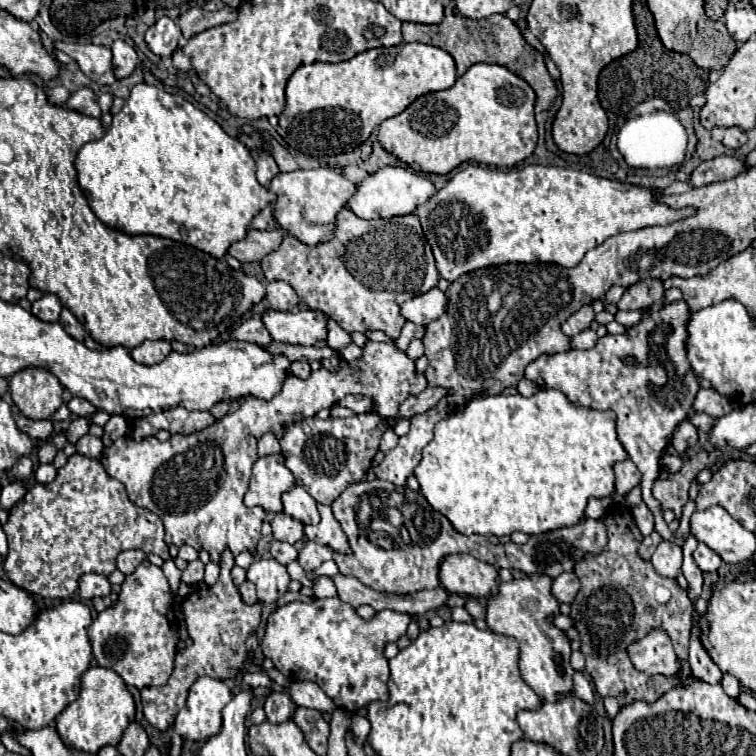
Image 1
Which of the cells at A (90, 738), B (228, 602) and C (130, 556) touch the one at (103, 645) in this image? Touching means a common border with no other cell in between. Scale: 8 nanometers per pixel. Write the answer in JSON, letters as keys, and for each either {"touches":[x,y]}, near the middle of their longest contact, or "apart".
{"A":{"touches":[115,672]},"B":{"touches":[167,679]},"C":{"touches":[135,567]}}

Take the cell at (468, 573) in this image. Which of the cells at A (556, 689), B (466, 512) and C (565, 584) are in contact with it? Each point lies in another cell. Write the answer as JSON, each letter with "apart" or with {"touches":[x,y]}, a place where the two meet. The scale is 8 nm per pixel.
{"A":{"touches":[495,593]},"B":"apart","C":"apart"}

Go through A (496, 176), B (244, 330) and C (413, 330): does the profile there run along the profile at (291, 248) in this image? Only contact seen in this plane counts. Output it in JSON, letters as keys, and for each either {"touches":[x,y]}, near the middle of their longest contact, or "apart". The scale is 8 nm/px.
{"A":{"touches":[428,243]},"B":"apart","C":{"touches":[400,331]}}

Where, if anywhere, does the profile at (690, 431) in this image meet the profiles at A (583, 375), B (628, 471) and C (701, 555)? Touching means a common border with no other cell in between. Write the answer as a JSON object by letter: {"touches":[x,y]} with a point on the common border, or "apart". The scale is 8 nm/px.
{"A":{"touches":[676,428]},"B":"apart","C":"apart"}

